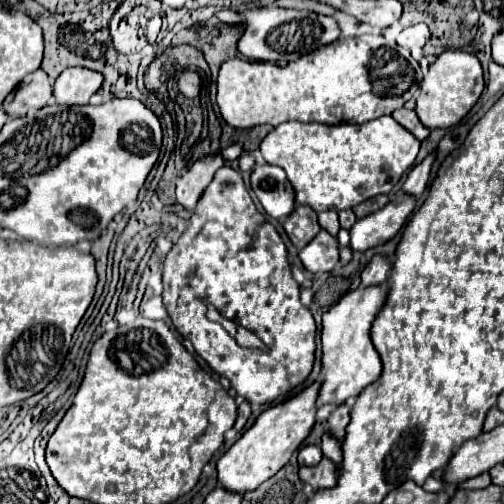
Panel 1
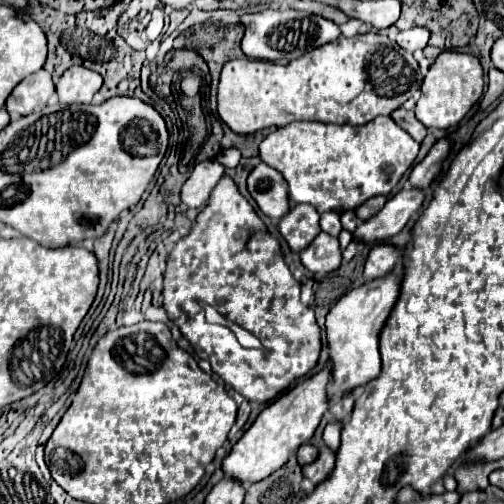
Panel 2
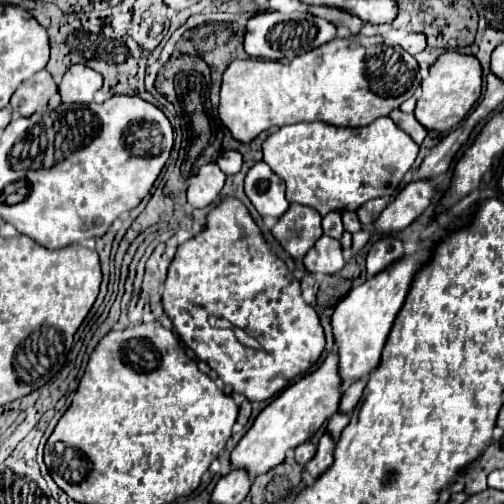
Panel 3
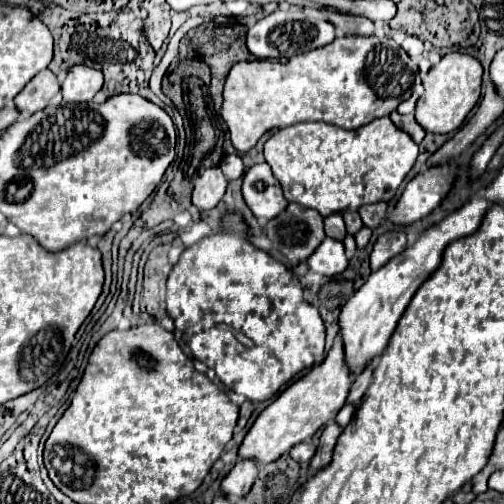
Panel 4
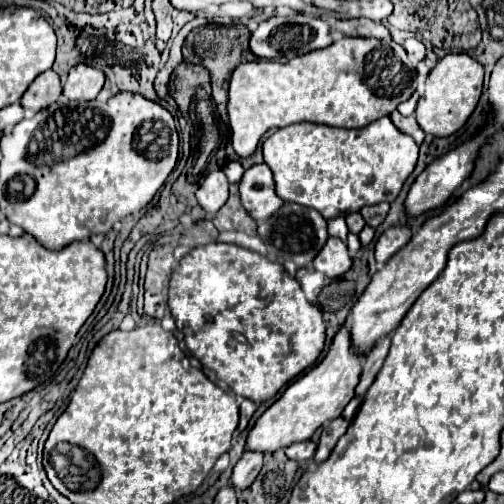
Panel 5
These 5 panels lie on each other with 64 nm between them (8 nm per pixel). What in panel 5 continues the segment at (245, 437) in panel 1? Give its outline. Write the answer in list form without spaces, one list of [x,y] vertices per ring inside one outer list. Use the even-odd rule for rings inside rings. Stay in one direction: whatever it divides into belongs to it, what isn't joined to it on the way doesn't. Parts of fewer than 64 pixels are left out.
[[[346,326],[340,328],[326,358],[318,366],[308,370],[308,374],[302,374],[296,382],[292,382],[284,390],[284,394],[256,420],[254,428],[248,432],[246,450],[272,454],[294,442],[310,440],[310,436],[324,422],[330,422],[342,414],[344,406],[354,398],[354,388],[362,372],[362,366],[360,366],[362,358],[352,352],[348,338],[350,338],[348,328]]]

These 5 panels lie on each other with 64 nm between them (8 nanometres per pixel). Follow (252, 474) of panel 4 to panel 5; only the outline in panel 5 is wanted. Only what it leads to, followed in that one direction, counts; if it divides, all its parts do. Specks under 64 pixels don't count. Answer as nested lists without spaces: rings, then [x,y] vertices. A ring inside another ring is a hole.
[[[244,452],[244,456],[234,466],[234,472],[230,476],[230,486],[234,490],[246,490],[248,486],[252,486],[252,482],[260,474],[262,464],[264,464],[264,454],[260,454],[260,452]]]

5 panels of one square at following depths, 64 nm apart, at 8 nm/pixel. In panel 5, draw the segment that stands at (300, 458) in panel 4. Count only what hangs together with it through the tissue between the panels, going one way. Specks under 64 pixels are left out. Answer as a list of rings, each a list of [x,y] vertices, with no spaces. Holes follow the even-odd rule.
[[[306,440],[306,442],[296,442],[296,444],[292,444],[292,446],[286,448],[286,456],[292,458],[292,460],[296,460],[296,462],[310,460],[310,458],[314,456],[314,452],[316,452],[316,444],[310,442],[310,440]]]

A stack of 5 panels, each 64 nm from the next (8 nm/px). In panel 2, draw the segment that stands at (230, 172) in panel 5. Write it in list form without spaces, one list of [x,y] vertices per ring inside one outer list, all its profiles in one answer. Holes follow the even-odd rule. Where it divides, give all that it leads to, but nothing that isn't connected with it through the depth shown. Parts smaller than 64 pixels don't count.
[[[228,148],[228,150],[222,150],[218,154],[218,160],[226,166],[226,168],[236,168],[240,164],[240,152],[236,148]]]

